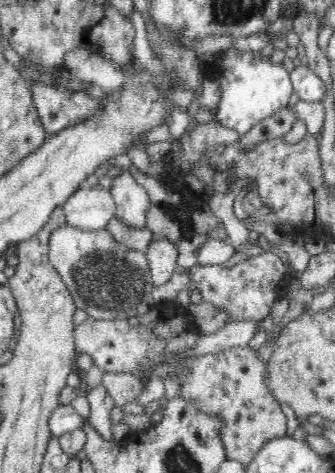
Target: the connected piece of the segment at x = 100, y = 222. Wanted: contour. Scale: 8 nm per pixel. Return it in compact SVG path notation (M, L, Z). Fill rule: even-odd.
M86 183L62 205L67 224L81 229L98 230L106 228L115 216L115 202L110 190Z

